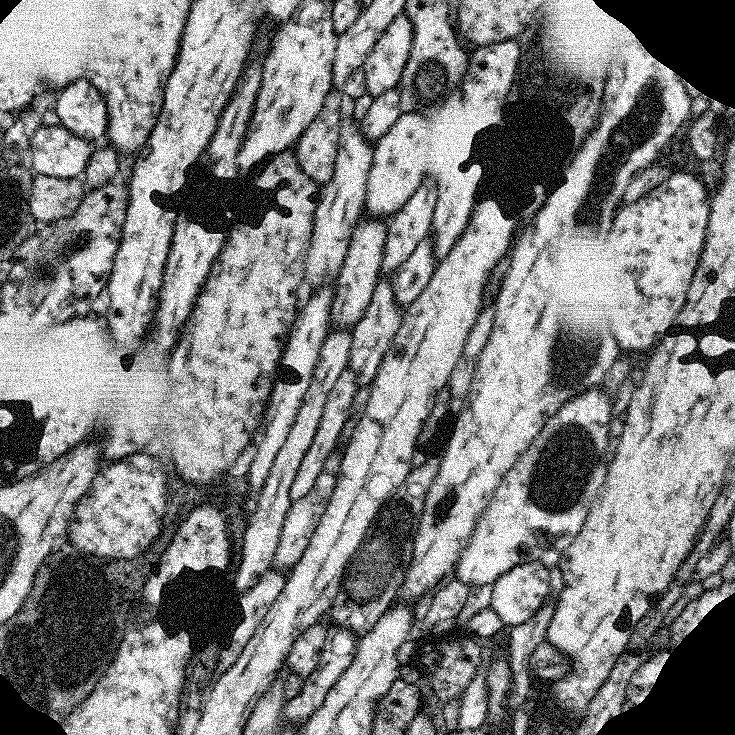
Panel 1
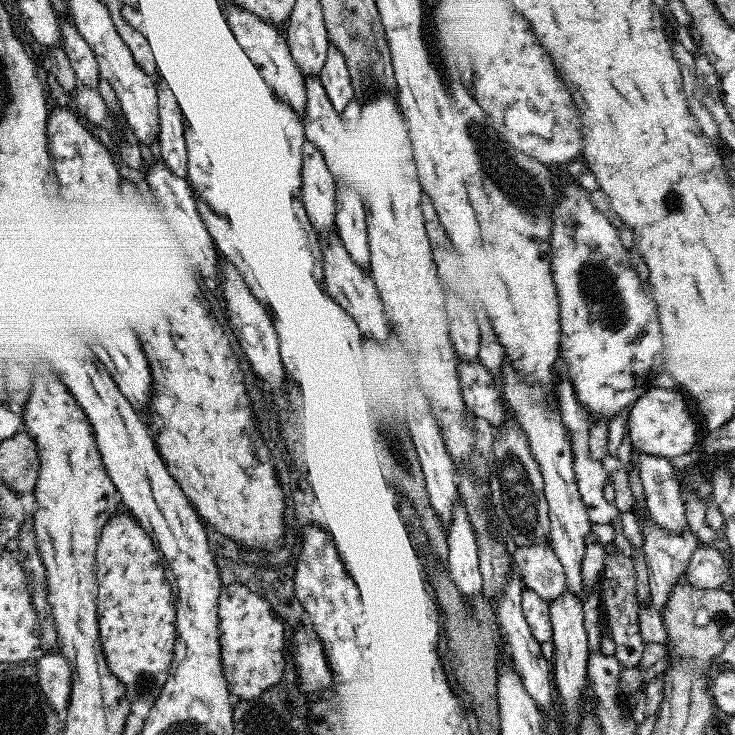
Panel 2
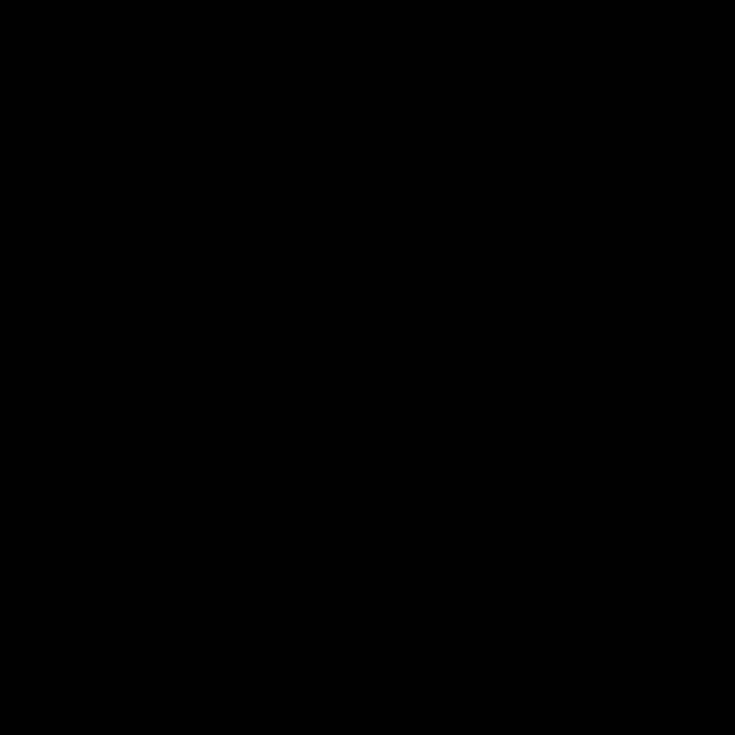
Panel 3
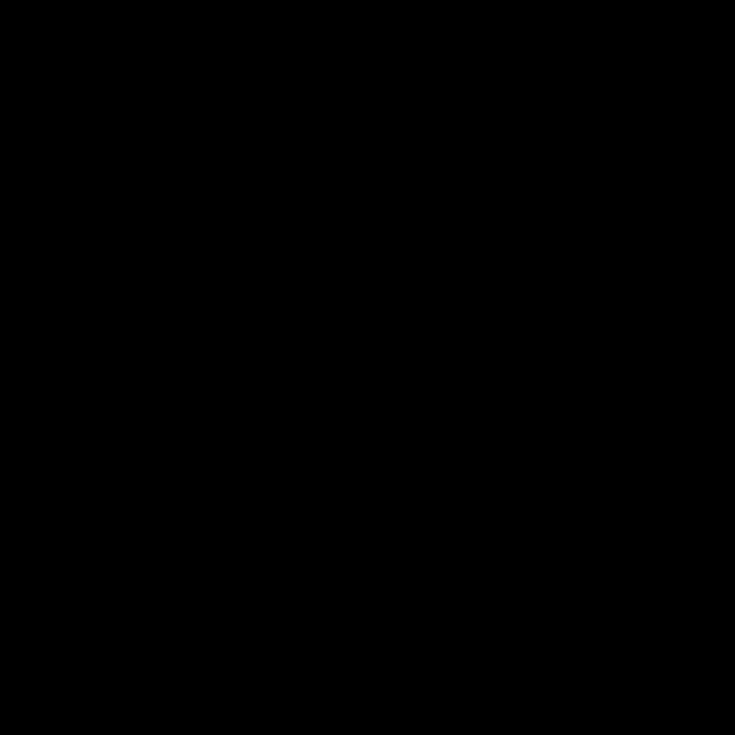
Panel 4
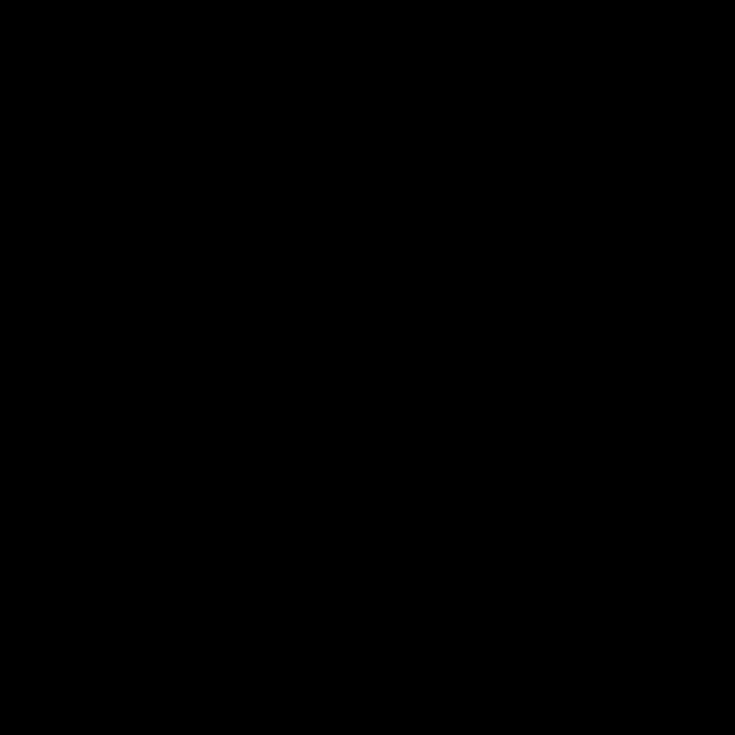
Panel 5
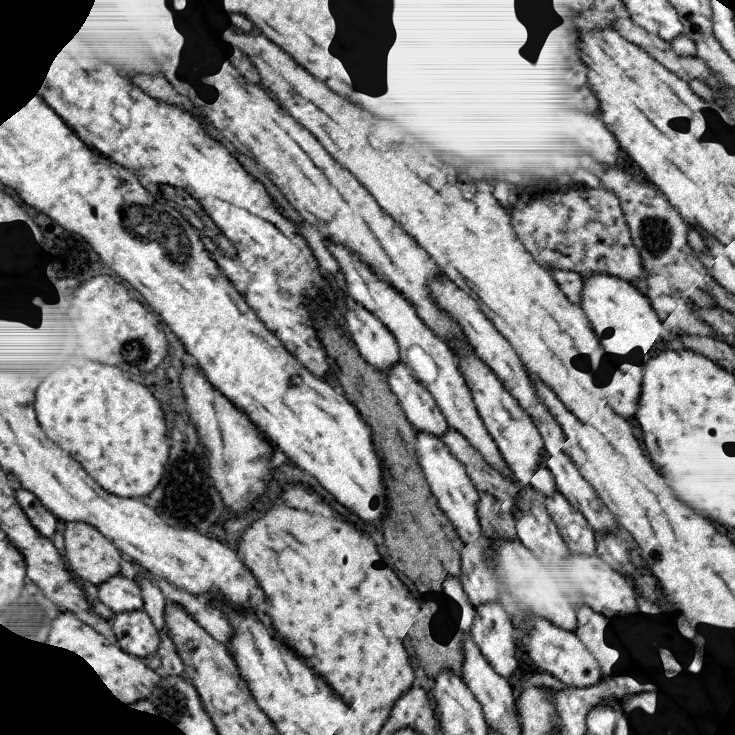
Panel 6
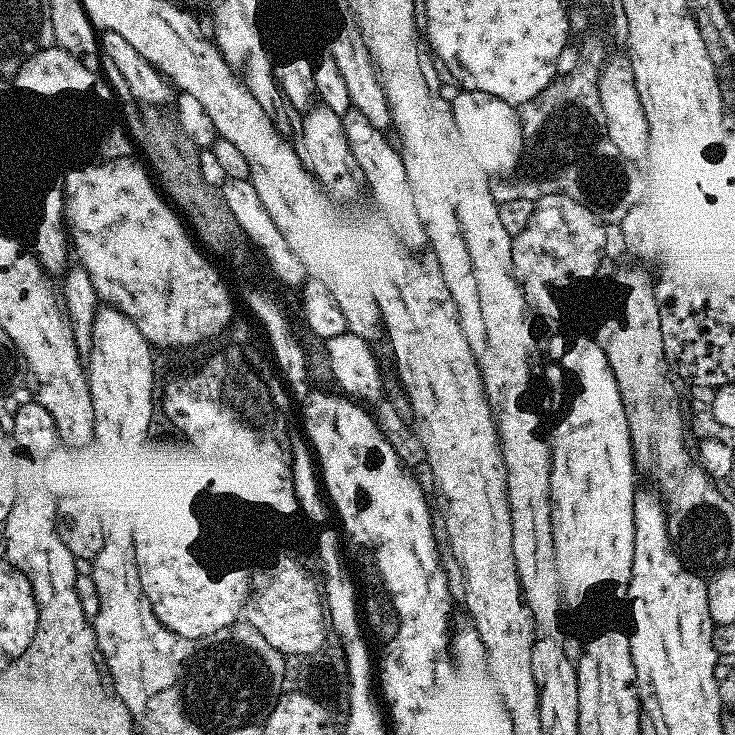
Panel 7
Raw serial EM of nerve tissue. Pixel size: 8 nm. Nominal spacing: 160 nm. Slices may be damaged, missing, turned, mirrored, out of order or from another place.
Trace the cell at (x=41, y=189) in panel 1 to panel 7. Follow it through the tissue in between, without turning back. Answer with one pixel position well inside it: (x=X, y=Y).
(x=79, y=521)

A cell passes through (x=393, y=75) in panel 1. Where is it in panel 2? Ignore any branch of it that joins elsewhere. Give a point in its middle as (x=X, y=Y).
(x=138, y=94)

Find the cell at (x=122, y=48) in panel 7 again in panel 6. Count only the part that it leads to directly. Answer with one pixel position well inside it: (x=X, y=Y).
(x=497, y=697)

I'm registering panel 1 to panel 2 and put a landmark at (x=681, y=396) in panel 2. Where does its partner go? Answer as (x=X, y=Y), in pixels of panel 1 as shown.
(x=566, y=593)

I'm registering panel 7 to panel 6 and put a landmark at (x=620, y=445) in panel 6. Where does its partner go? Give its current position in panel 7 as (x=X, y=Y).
(x=433, y=100)

